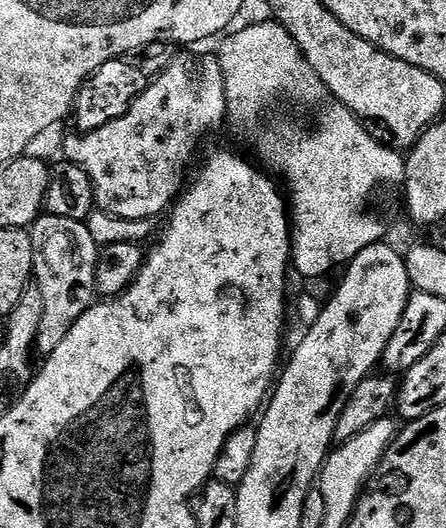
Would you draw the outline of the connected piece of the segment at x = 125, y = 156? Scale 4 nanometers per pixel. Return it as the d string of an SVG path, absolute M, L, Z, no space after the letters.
M210 54L205 60L205 76L200 76L197 72L192 72L189 69L189 64L185 60L177 60L161 77L154 79L148 84L142 93L139 93L134 98L133 104L119 118L102 128L95 129L93 132L84 133L85 140L85 161L83 167L89 176L89 181L93 184L93 202L100 211L111 214L115 218L131 218L132 220L153 220L161 211L168 209L180 197L183 189L186 187L187 179L185 180L185 171L189 168L189 163L193 160L193 155L197 152L197 147L204 142L205 136L209 136L221 123L226 123L227 120L227 94L224 92L223 71L220 70L220 62L216 55Z

